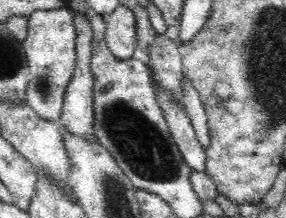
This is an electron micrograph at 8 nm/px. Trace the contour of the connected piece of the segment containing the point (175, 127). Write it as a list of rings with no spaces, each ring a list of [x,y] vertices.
[[[164,91],[157,94],[157,103],[167,120],[171,137],[174,139],[184,163],[189,170],[199,172],[199,174],[209,174],[205,150],[202,149],[195,130],[190,125],[190,118],[184,109],[176,107]]]

